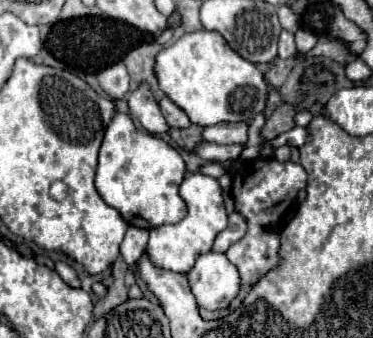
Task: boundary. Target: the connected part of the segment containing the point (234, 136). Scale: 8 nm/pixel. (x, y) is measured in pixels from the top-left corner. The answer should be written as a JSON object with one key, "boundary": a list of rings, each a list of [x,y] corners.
{"boundary":[[[239,121],[239,123],[217,123],[213,127],[205,127],[203,139],[221,143],[221,145],[245,145],[247,143],[247,129],[249,125]]]}

